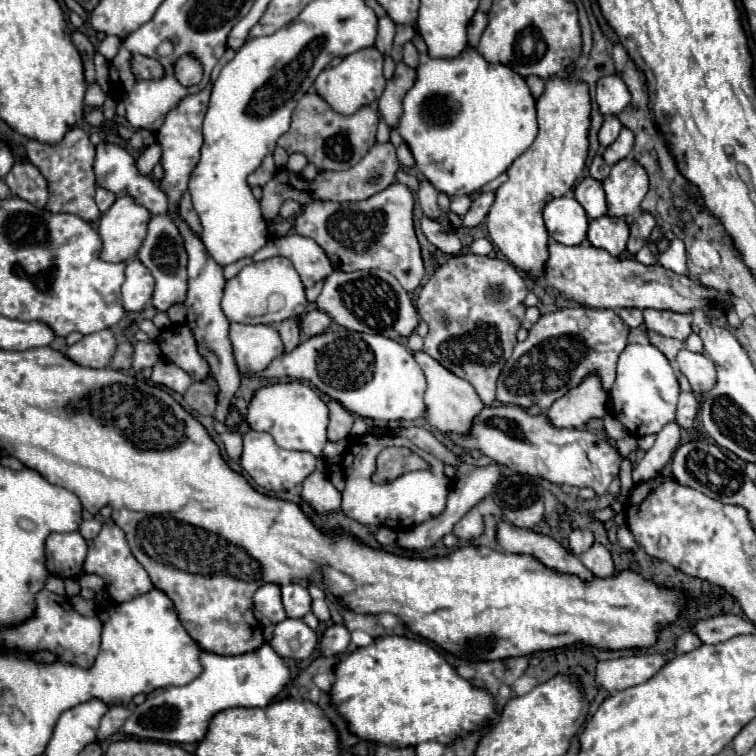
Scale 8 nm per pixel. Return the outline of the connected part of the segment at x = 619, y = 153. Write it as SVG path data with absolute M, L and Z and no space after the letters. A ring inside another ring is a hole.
M624 127L622 133L620 133L620 137L618 137L612 145L608 145L608 147L604 149L602 157L604 157L604 161L606 161L608 165L614 165L614 163L618 163L620 159L624 159L626 155L630 155L632 145L634 145L634 133Z

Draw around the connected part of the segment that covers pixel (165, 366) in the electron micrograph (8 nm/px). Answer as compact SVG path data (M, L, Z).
M158 361L152 367L152 377L150 379L156 385L164 385L164 387L176 391L176 393L186 393L186 389L192 385L192 377L170 361Z

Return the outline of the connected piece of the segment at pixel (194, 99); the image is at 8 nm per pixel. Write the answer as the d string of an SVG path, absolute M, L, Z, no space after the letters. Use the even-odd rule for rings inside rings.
M206 85L200 93L194 93L194 95L188 95L184 99L180 99L180 103L166 115L162 127L156 131L156 141L158 145L162 147L162 167L164 167L164 177L160 181L160 187L166 192L168 199L176 200L176 208L178 208L178 200L182 194L188 189L188 182L190 179L190 173L192 169L196 167L198 159L200 159L200 147L202 147L202 121L204 121L204 115L206 115L206 109L208 109L208 99L210 99L210 85Z

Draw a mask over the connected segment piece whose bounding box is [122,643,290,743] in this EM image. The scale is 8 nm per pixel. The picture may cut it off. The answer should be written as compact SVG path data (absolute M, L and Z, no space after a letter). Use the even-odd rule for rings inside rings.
M268 643L252 653L234 657L204 651L200 659L204 659L204 671L200 677L184 687L164 687L152 691L126 719L122 733L166 743L198 743L206 735L208 721L218 711L230 707L266 707L290 681L288 667Z

